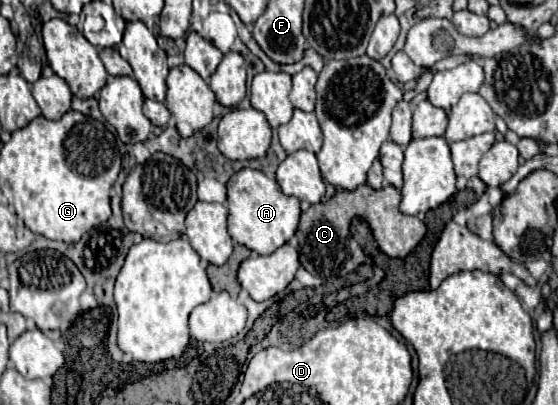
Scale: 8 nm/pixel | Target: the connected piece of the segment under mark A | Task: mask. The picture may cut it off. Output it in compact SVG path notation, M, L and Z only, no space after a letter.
M242 169L228 181L228 233L230 237L258 255L270 255L294 237L300 219L300 201L282 193L274 179L268 179L262 171Z

